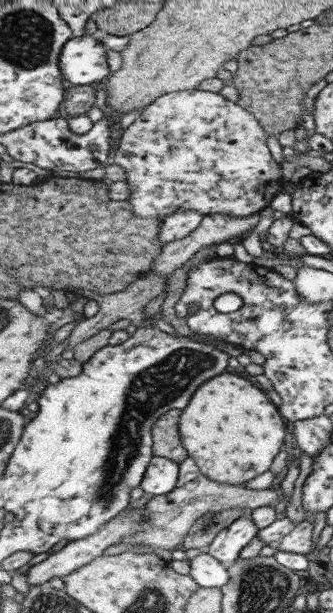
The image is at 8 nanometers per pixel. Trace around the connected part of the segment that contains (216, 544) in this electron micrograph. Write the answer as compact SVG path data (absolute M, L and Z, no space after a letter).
M241 516L228 528L219 532L205 551L220 562L231 566L240 559L240 552L257 537L260 531L251 516Z

